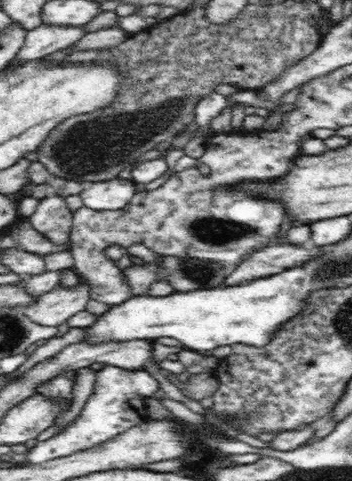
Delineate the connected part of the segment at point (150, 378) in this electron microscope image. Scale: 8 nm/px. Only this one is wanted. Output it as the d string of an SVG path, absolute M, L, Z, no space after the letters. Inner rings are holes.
M104 364L96 371L94 393L86 401L79 416L58 435L38 442L36 446L30 448L25 454L24 462L38 465L56 457L66 457L76 451L84 451L88 447L104 443L116 437L118 433L124 433L126 429L148 421L149 416L144 400L152 397L159 387L158 380L146 369L133 372Z

